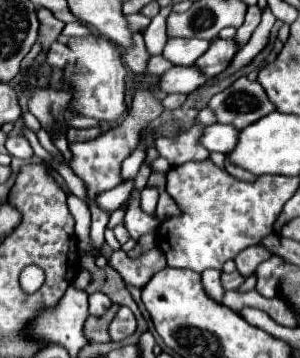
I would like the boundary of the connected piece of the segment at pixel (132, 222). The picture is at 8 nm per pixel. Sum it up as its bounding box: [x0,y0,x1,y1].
[124,193,160,239]

